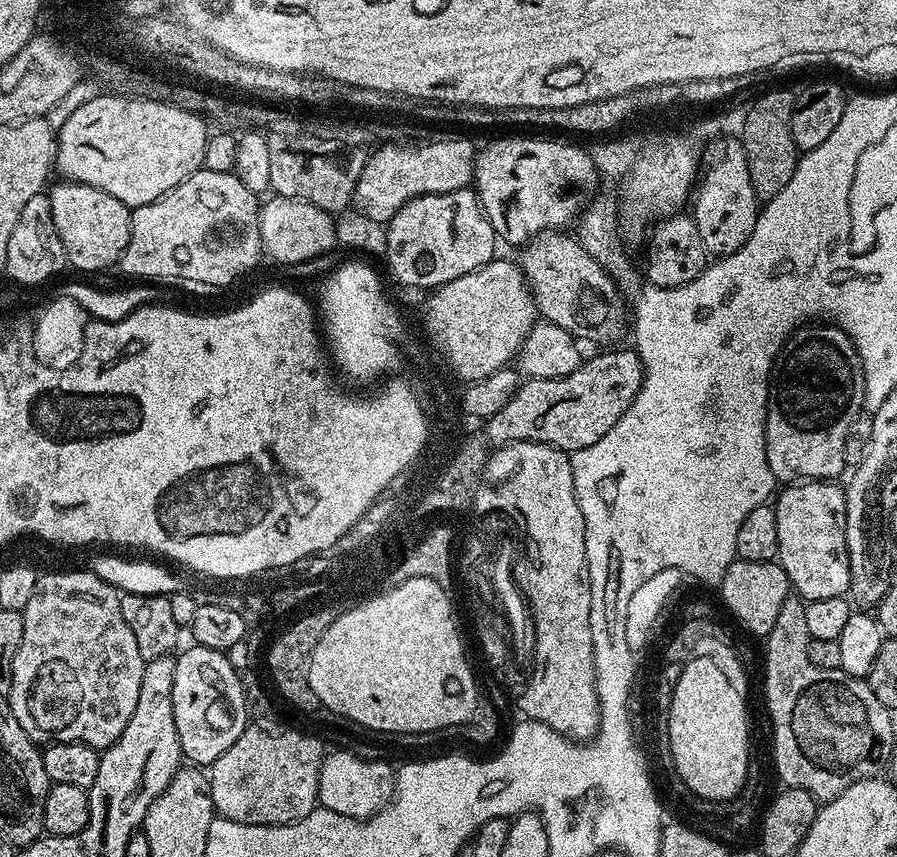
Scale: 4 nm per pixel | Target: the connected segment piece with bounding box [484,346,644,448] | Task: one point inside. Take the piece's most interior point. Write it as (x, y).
(573, 410)

